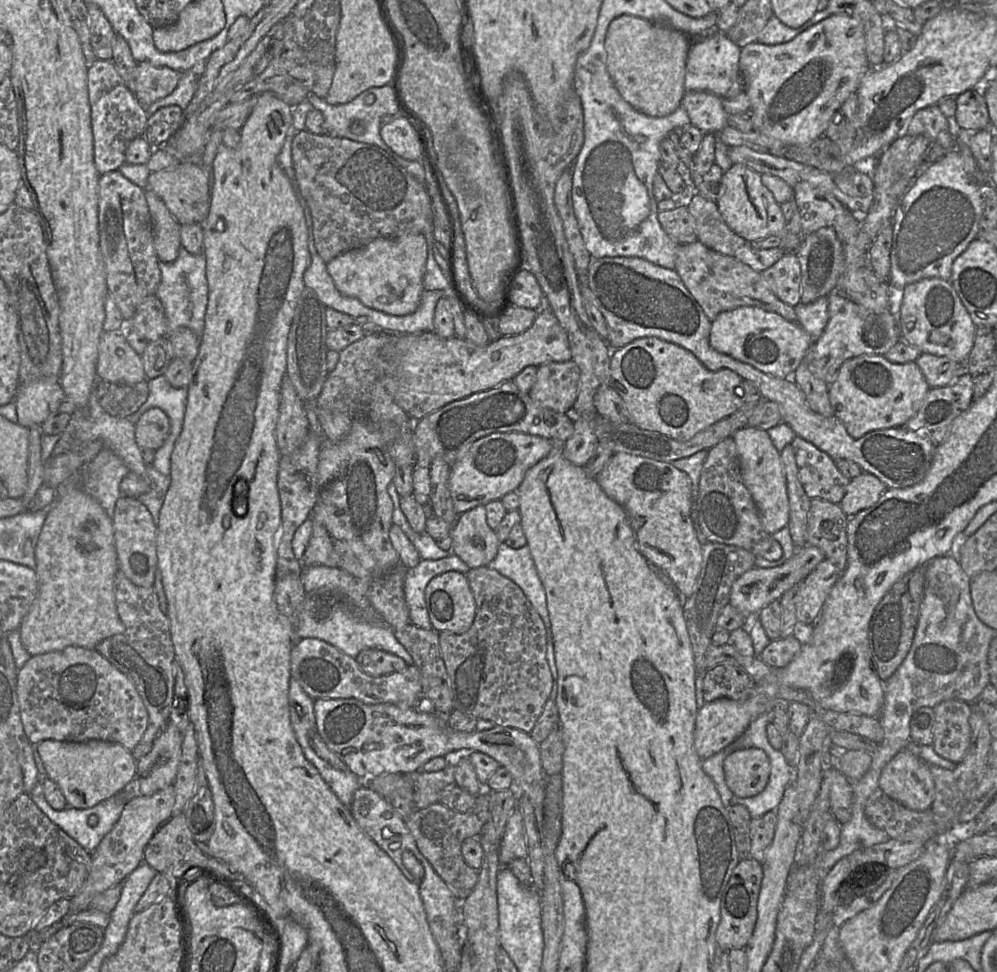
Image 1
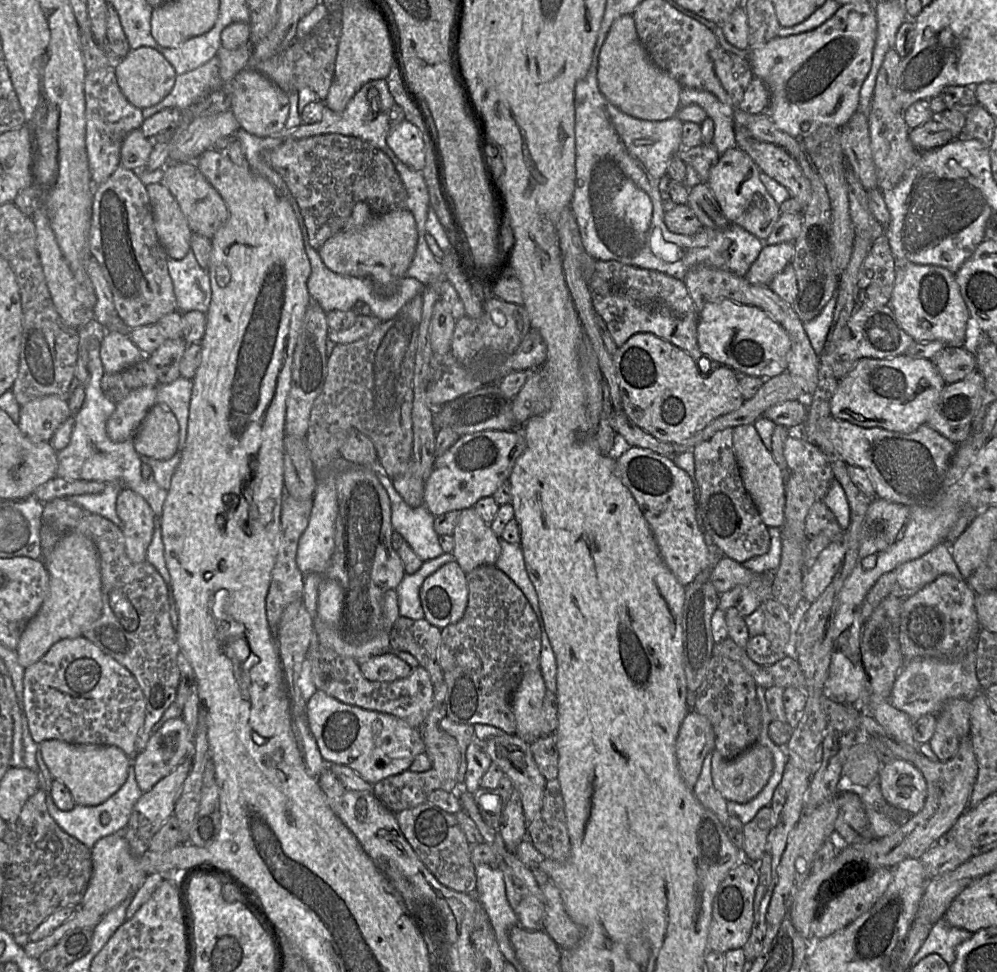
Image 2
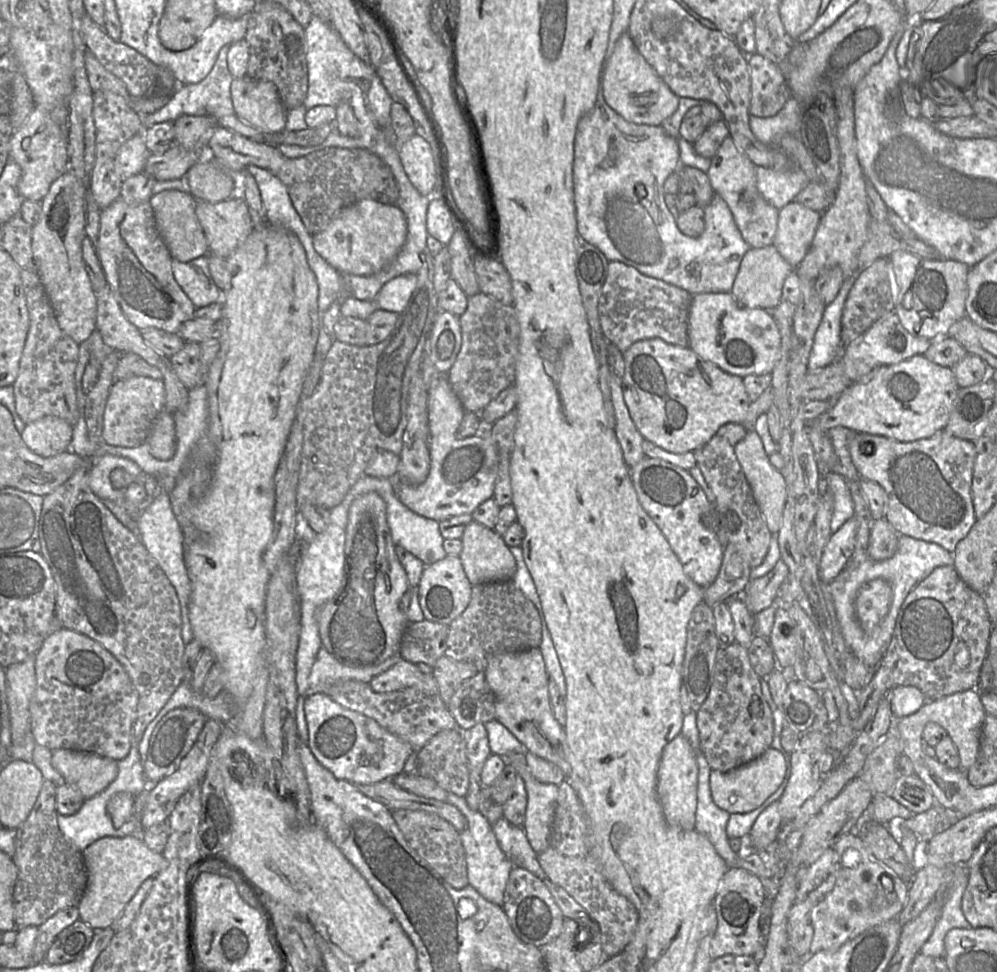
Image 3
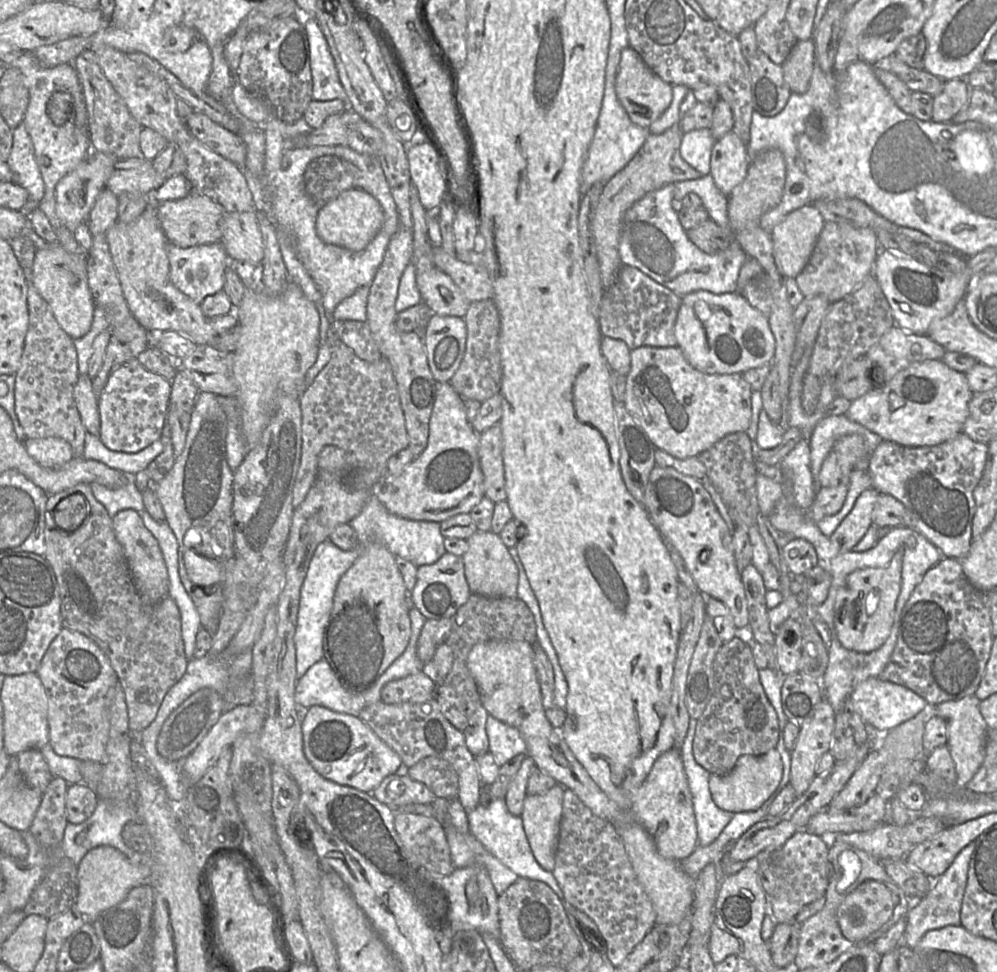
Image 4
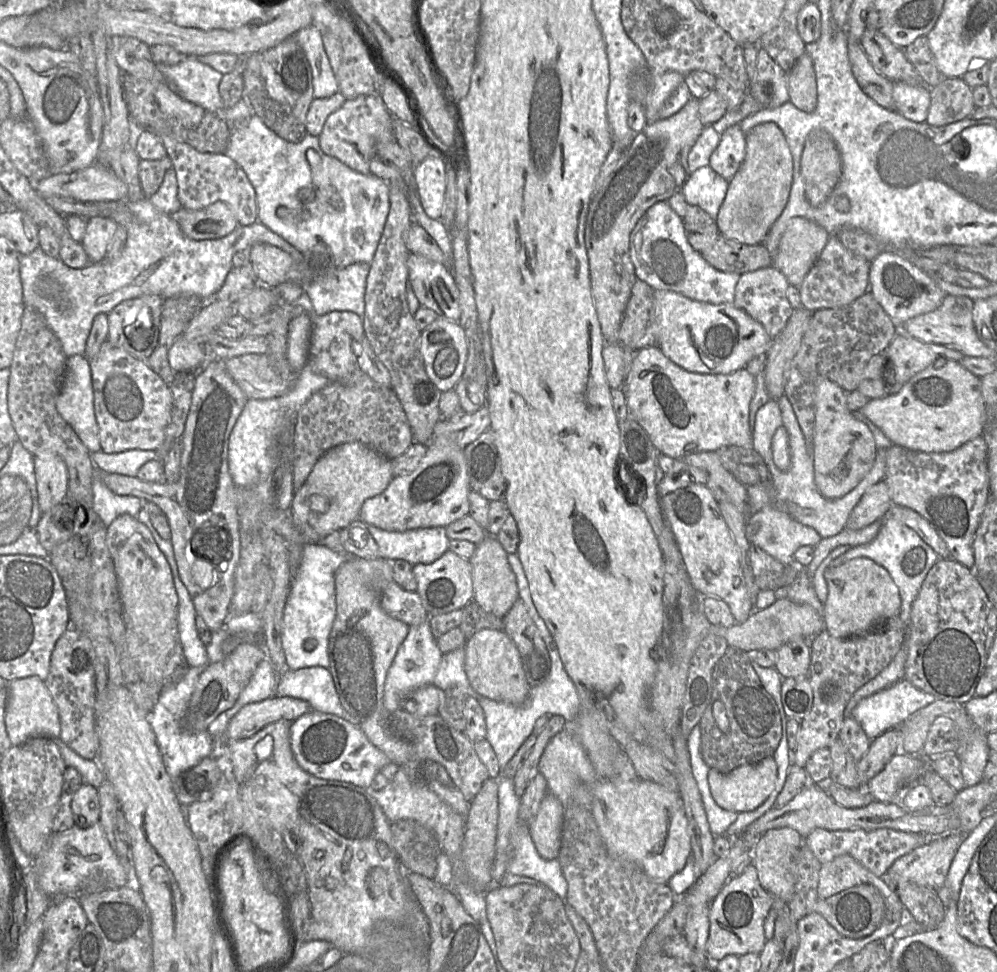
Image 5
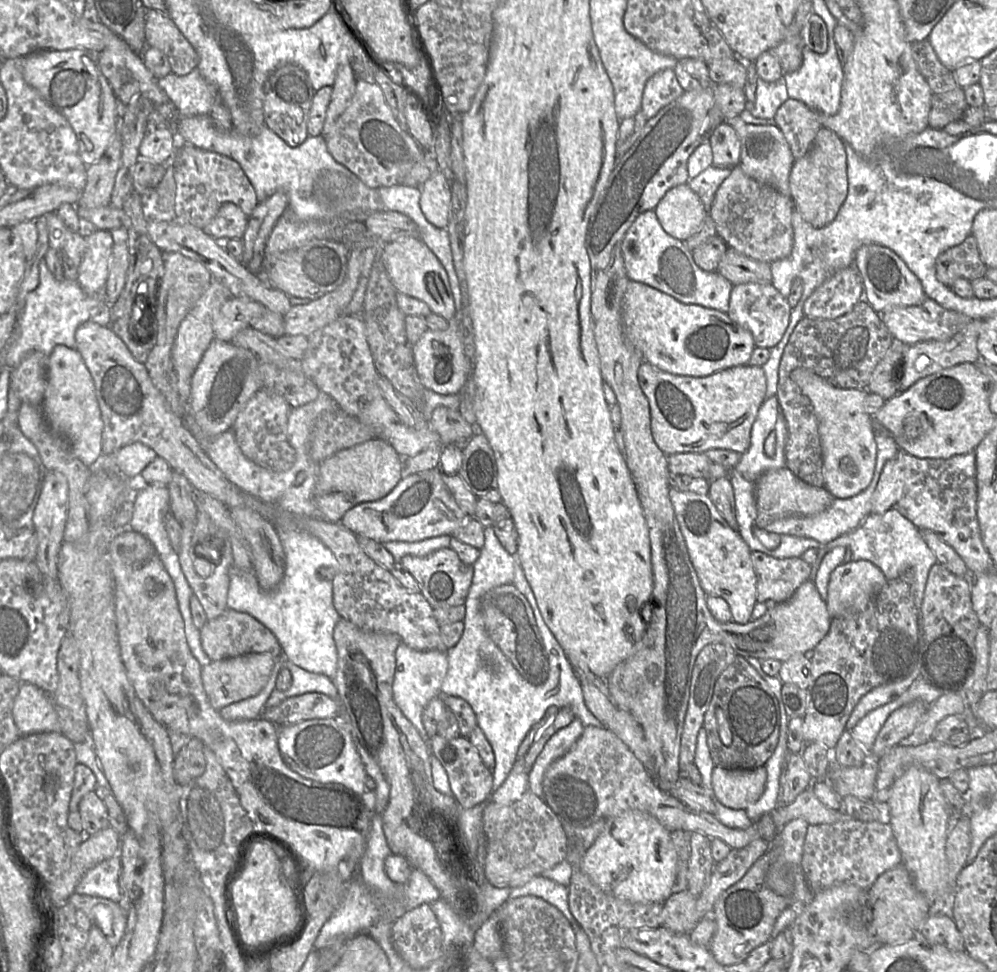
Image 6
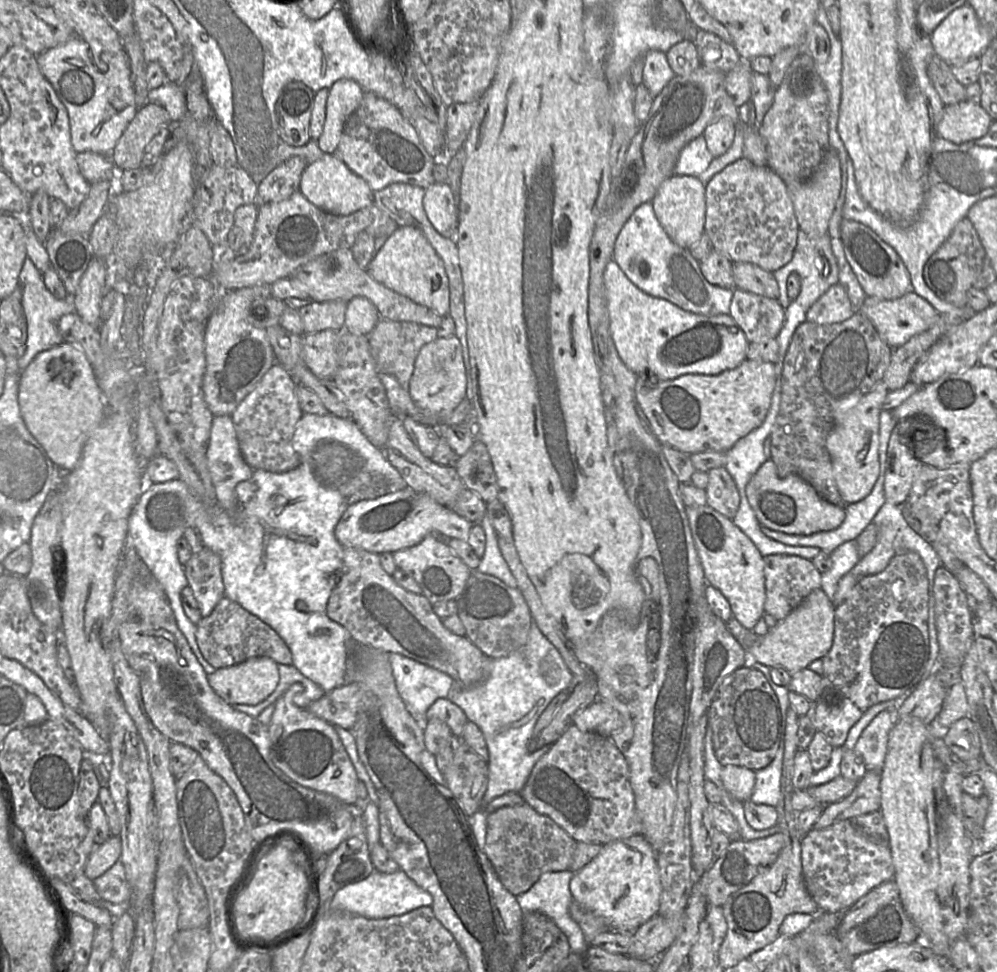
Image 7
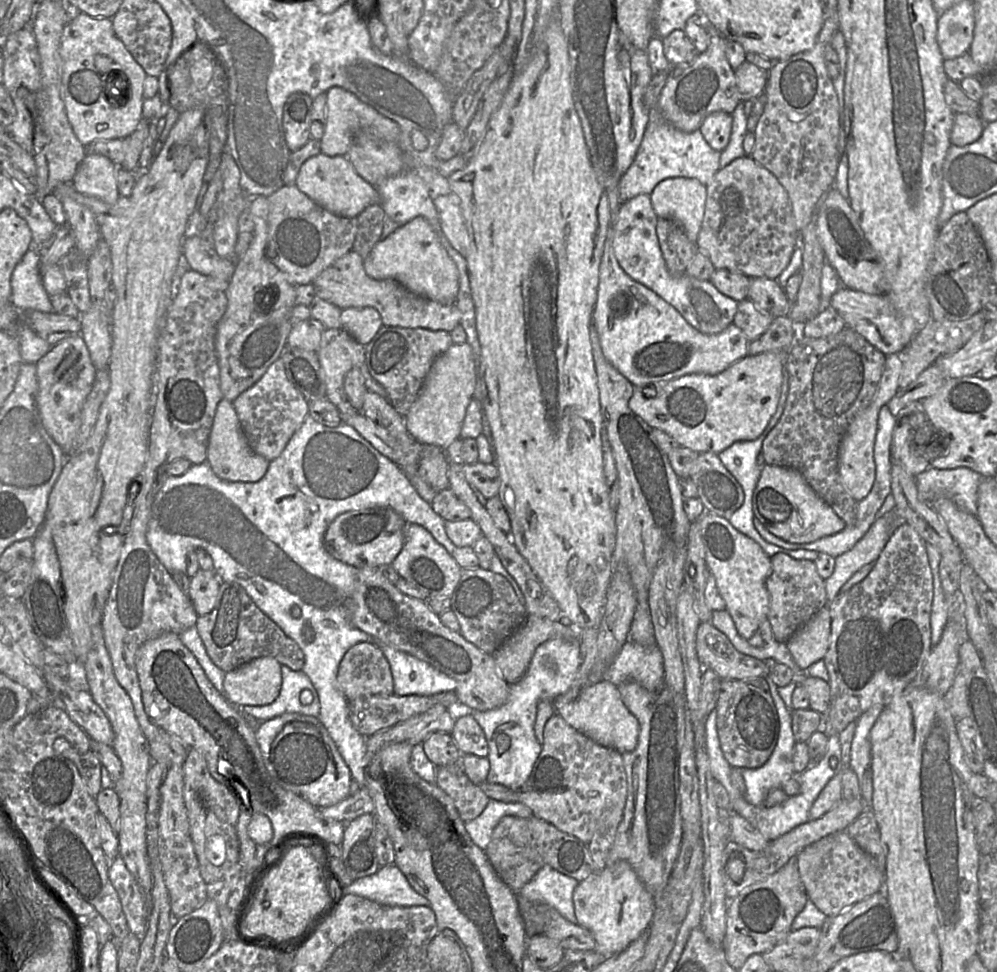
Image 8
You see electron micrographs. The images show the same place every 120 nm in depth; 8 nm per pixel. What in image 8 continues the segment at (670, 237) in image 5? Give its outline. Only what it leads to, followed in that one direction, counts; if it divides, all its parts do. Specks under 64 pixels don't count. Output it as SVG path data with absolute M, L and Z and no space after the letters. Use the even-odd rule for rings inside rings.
M639 194L622 203L611 225L612 250L620 267L633 280L671 304L698 331L704 334L722 332L733 323L738 302L721 293L708 280L699 280L687 273L679 276L669 273L656 233L657 219L650 195Z

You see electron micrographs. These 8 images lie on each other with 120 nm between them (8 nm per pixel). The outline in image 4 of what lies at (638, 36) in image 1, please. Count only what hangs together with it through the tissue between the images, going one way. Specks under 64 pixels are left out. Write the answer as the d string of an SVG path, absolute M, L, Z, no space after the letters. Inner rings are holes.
M630 45L621 52L615 89L631 121L646 129L669 107L673 98L672 85L656 75Z

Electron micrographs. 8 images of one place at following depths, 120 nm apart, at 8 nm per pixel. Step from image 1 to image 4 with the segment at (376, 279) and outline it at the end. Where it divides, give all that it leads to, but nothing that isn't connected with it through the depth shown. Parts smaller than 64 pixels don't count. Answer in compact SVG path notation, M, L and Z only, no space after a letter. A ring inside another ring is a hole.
M350 189L323 206L316 219L318 237L328 244L347 248L352 251L365 249L384 222L384 213L379 202L361 189Z

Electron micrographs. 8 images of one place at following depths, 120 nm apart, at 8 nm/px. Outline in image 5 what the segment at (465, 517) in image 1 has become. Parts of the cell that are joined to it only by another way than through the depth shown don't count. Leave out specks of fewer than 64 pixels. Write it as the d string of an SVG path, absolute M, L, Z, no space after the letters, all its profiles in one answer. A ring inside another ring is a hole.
M487 535L476 544L472 556L468 559L471 564L473 601L485 612L503 618L513 604L519 599L515 575L506 558L507 553L495 536Z

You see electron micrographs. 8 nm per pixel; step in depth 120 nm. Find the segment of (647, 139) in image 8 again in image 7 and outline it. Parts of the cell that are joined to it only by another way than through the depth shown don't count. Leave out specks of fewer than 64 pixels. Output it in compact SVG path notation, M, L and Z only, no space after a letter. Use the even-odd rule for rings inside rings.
M698 136L681 150L674 168L674 175L698 177L708 169L713 159L705 138Z

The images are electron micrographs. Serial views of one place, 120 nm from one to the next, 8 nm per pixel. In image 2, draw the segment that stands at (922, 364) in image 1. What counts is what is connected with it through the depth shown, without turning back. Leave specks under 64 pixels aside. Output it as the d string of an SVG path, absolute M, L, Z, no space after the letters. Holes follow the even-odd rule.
M944 347L931 360L946 384L964 379L976 369L972 351L963 347Z

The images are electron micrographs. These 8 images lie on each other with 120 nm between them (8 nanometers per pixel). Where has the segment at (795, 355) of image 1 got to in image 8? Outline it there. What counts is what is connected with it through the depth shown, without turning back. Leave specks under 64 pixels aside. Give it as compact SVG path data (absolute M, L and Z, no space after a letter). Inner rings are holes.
M611 226L600 264L593 325L597 330L606 359L633 386L640 386L642 389L650 384L673 380L691 373L716 375L749 355L750 341L734 322L718 334L704 334L691 326L671 304L627 275L620 267L612 250Z

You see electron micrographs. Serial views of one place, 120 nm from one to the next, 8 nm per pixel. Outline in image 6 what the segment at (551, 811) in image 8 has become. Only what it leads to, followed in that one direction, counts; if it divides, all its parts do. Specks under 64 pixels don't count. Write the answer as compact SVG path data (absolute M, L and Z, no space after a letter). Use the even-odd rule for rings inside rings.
M586 726L579 739L571 746L568 752L554 761L546 770L542 781L542 799L559 819L562 826L586 827L598 819L607 819L619 815L627 810L640 810L655 817L669 831L683 830L689 833L700 832L709 838L722 840L731 849L746 847L756 839L763 839L771 843L779 829L793 819L802 818L809 825L832 824L852 819L842 810L833 810L822 804L809 787L801 792L790 804L778 805L768 815L761 816L747 829L729 828L717 820L710 813L694 811L687 808L679 800L659 788L656 781L635 757L627 745L616 735L604 727Z

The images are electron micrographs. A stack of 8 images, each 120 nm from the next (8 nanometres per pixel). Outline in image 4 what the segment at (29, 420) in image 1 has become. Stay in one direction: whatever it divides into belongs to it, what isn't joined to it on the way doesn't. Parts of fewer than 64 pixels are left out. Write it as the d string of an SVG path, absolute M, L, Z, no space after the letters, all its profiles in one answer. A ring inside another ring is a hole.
M57 437L26 439L28 454L44 468L59 468L74 458L71 445Z

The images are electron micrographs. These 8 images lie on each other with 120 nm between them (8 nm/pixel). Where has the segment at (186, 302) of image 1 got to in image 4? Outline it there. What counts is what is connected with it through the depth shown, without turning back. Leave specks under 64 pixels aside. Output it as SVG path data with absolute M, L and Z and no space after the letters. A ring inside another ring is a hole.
M167 239L166 247L170 264L170 280L176 288L200 305L207 296L224 287L225 272L231 261L221 242L181 248Z

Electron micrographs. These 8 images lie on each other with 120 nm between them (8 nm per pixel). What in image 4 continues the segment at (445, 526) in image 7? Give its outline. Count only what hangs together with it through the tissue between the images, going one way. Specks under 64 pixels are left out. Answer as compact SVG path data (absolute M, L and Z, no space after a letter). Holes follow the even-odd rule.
M450 382L438 383L425 450L398 475L386 477L374 494L392 514L415 521L442 523L459 514L469 514L484 497L484 476L479 461L479 434L467 420L464 399Z

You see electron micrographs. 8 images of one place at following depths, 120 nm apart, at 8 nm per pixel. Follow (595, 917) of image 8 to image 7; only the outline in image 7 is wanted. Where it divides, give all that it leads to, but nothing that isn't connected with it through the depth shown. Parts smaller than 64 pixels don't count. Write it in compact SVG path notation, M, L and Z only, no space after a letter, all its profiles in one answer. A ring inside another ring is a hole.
M642 833L607 843L594 859L574 872L570 891L574 900L607 919L612 929L634 933L660 907L662 887L657 853Z

